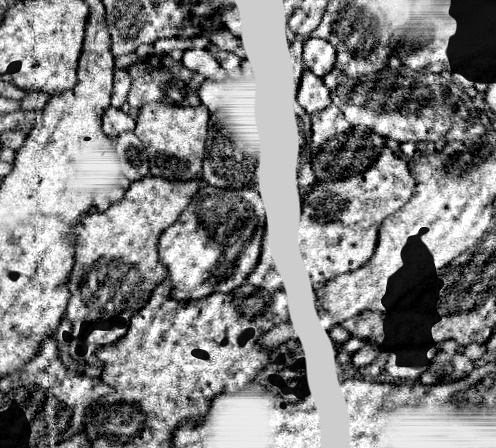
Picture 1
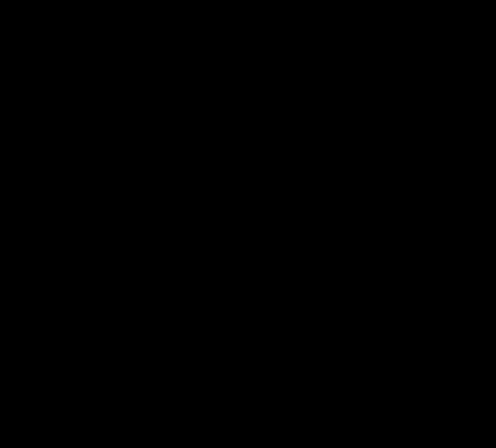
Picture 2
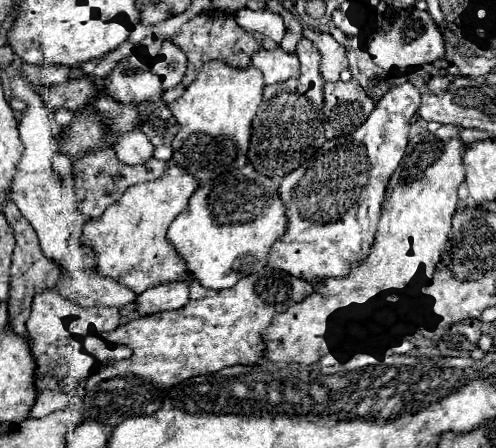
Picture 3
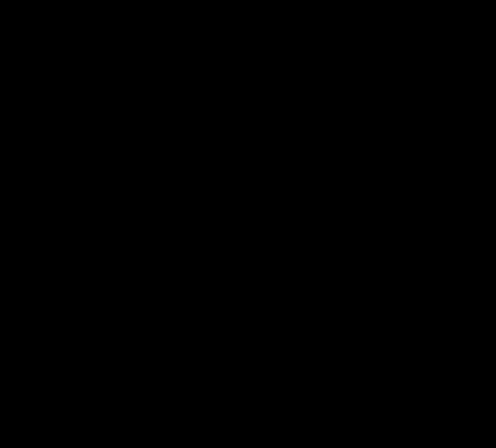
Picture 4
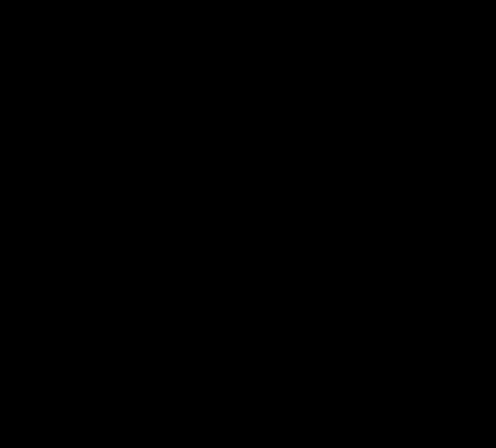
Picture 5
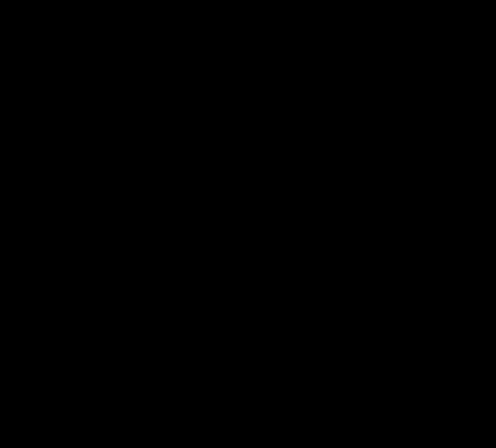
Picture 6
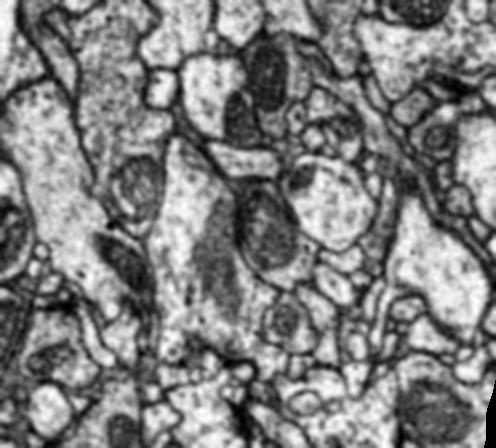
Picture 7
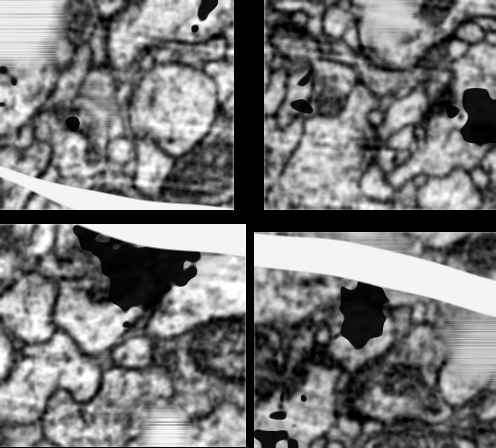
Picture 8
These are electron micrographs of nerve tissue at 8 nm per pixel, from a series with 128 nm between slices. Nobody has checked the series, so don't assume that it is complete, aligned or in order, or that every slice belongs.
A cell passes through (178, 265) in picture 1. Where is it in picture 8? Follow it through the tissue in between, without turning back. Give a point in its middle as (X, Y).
(98, 313)

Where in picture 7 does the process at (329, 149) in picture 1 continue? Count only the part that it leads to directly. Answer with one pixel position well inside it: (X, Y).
(286, 325)

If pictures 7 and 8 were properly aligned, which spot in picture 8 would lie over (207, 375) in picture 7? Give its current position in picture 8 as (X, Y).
(409, 157)

